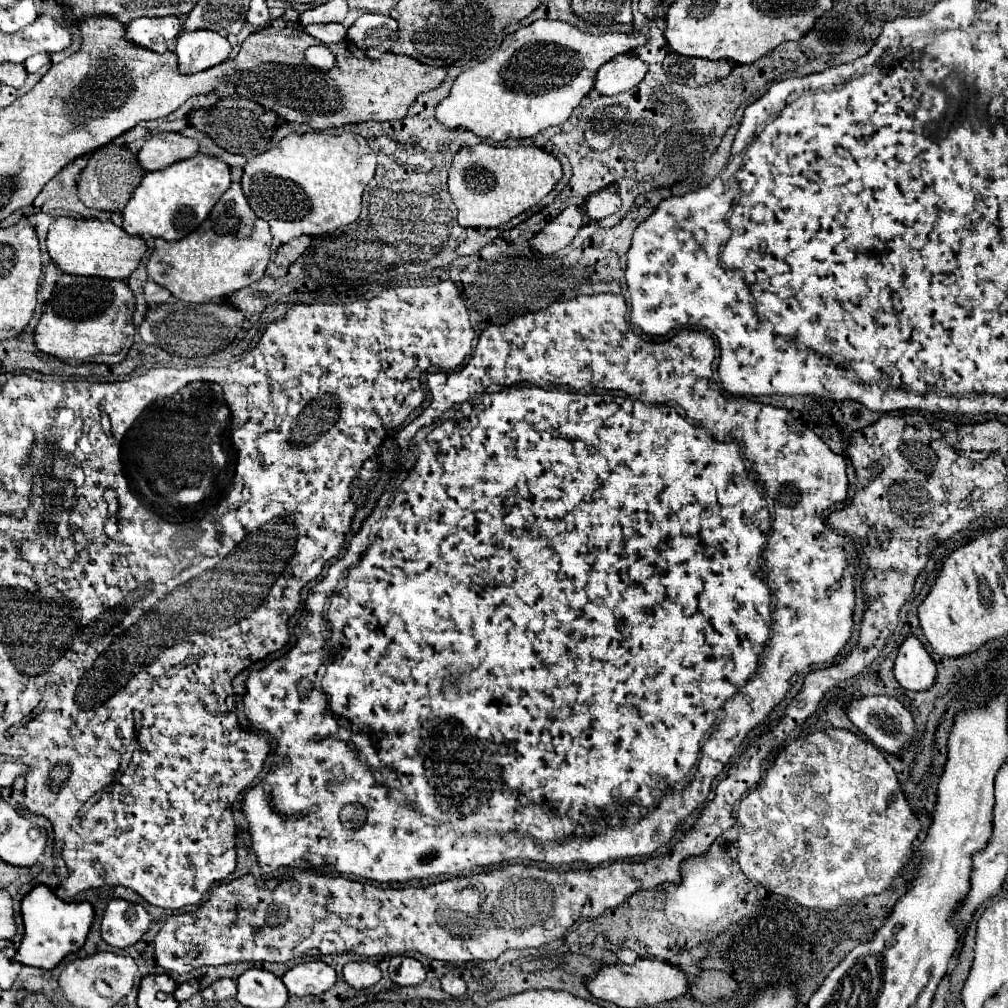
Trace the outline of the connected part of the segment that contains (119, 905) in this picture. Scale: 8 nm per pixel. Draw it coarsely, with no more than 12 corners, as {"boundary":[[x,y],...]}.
{"boundary":[[112,899],[102,939],[136,945],[152,923],[140,903]]}

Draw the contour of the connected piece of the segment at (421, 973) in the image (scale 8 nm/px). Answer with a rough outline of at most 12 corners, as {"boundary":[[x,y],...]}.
{"boundary":[[392,957],[390,979],[398,985],[420,985],[426,971],[418,959]]}

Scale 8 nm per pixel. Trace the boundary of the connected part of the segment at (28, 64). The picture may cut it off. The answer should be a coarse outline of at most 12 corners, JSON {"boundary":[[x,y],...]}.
{"boundary":[[34,55],[24,61],[28,73],[36,73],[48,55]]}

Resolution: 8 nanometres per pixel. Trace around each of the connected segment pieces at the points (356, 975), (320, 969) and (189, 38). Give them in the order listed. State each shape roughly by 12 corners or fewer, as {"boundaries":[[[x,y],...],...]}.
{"boundaries":[[[374,963],[344,965],[344,981],[354,989],[372,987],[382,973]],[[324,961],[286,971],[290,995],[322,995],[336,983]],[[216,31],[176,37],[178,69],[198,73],[230,57]]]}

